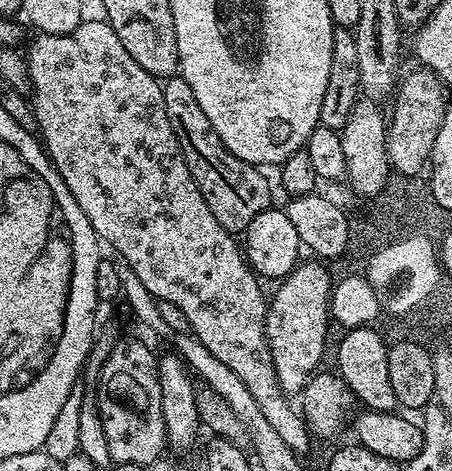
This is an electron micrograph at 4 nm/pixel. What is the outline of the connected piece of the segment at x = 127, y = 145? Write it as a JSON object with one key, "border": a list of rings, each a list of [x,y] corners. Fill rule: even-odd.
{"border":[[[107,20],[102,21],[81,21],[76,29],[68,34],[48,34],[37,32],[36,38],[32,41],[32,46],[26,49],[26,60],[28,63],[28,85],[32,89],[32,109],[36,112],[36,125],[40,128],[38,132],[39,140],[42,142],[44,151],[52,161],[52,165],[58,171],[60,178],[66,183],[70,195],[82,207],[86,219],[90,219],[90,227],[94,227],[97,238],[105,246],[108,245],[119,254],[122,259],[126,259],[134,274],[142,281],[147,291],[152,293],[158,302],[169,301],[174,303],[174,307],[182,310],[182,315],[186,315],[188,320],[188,329],[205,345],[207,351],[210,351],[214,358],[220,359],[222,363],[230,367],[238,375],[239,379],[249,388],[251,395],[257,400],[258,406],[262,409],[266,421],[278,431],[278,436],[290,447],[290,451],[297,455],[308,455],[312,453],[312,444],[314,442],[313,434],[310,432],[310,425],[307,420],[297,410],[292,410],[289,394],[285,393],[280,387],[280,380],[274,367],[272,352],[268,346],[268,307],[266,293],[260,290],[261,282],[251,265],[248,264],[245,254],[236,246],[237,238],[214,219],[214,214],[210,212],[210,207],[206,207],[206,199],[202,199],[202,191],[194,183],[190,171],[186,167],[184,157],[178,151],[176,136],[172,133],[170,119],[166,119],[166,103],[164,102],[164,90],[161,82],[152,77],[134,59],[130,59],[130,54],[126,52],[126,47],[122,47],[118,35],[108,25]]]}

